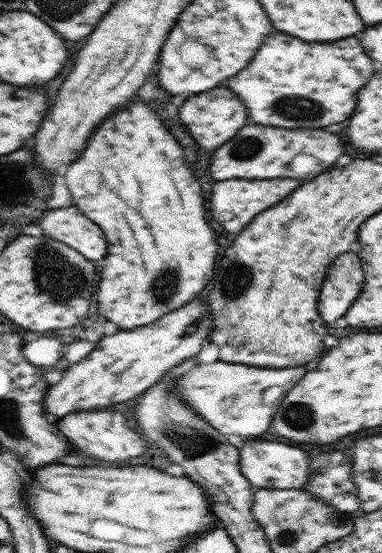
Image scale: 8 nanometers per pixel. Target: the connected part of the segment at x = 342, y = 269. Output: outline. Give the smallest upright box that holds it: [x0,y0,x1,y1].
[317,249,364,325]

